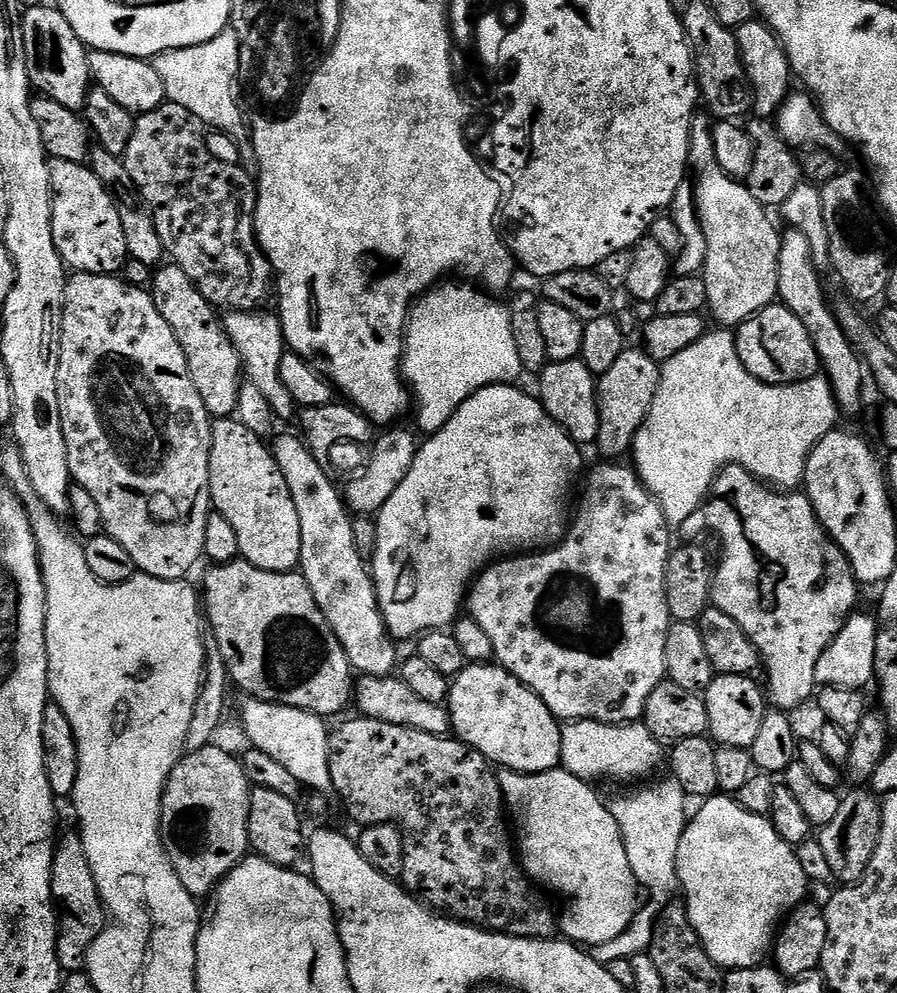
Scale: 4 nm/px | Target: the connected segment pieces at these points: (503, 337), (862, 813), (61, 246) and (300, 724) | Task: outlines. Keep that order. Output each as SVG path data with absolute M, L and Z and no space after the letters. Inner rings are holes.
M441 282L428 289L423 296L419 297L411 305L410 315L406 325L404 334L404 358L402 361L402 375L405 384L408 385L408 391L414 397L414 412L416 408L416 420L420 423L419 431L424 434L431 434L442 430L442 426L446 426L446 422L454 414L454 410L458 410L458 406L462 406L462 402L466 402L466 398L470 398L478 390L482 390L486 386L494 386L495 384L516 384L519 376L522 376L524 367L518 358L518 350L514 346L514 330L510 326L510 314L505 305L500 305L499 299L493 298L489 293L481 290L479 287L473 286L468 282L459 282L460 284L448 284L452 282Z
M871 791L852 792L845 795L838 806L834 822L819 829L818 839L832 871L833 881L841 885L857 884L874 858L874 850L880 837L880 800Z
M49 159L54 246L73 273L116 276L129 259L118 206L87 163Z
M265 700L255 701L256 720L248 720L244 724L244 732L248 735L248 744L262 750L262 754L270 754L281 766L286 766L294 778L305 789L312 789L318 794L332 792L330 778L330 746L328 737L330 728L325 717L316 716L294 706L268 704Z

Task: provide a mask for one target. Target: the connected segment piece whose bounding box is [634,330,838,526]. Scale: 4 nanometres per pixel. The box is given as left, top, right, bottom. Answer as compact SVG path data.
M728 330L716 331L720 332L705 331L704 336L698 338L698 342L694 342L694 346L689 346L687 350L682 350L682 354L674 354L674 358L663 361L660 370L658 394L654 394L654 402L650 406L646 422L642 422L642 426L636 435L634 445L636 461L634 461L634 467L640 476L640 480L647 486L648 493L662 506L664 516L668 519L669 525L672 526L682 526L686 522L686 518L690 518L694 513L701 511L702 505L709 499L710 493L713 491L718 473L723 468L728 467L729 464L742 465L756 479L763 480L765 484L775 486L777 489L799 489L804 482L804 471L806 470L808 455L811 454L814 446L827 432L831 432L837 427L836 416L838 417L838 409L836 399L832 393L832 385L828 383L823 375L811 376L810 379L797 384L767 384L762 382L758 378L754 378L754 374L750 374L750 370L746 370L746 366L742 366L742 358L738 358L735 335Z

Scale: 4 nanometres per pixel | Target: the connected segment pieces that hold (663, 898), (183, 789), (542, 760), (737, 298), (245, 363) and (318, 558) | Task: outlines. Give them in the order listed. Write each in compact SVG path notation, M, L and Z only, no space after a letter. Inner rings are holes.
M671 778L660 780L657 784L645 783L641 792L628 792L625 796L620 796L616 801L611 801L612 816L618 822L620 833L624 839L626 846L626 858L630 858L630 870L634 870L634 878L641 889L653 900L653 904L645 903L640 911L636 913L634 922L630 922L630 926L626 926L626 930L622 934L618 934L618 938L614 938L614 942L606 942L605 944L595 945L591 949L590 955L596 959L599 964L608 965L615 960L631 960L633 956L645 955L652 947L652 939L654 938L654 926L656 920L660 917L660 911L670 903L673 903L675 892L678 892L678 877L676 874L676 859L678 858L678 842L682 842L682 834L684 833L684 825L686 823L686 815L684 816L684 803L686 797L682 786L678 786L678 782Z
M209 746L197 752L188 752L174 766L160 807L160 842L164 845L174 866L174 874L197 898L211 897L221 880L225 880L244 857L249 855L248 827L250 826L250 798L253 785L249 784L243 763L224 748Z
M472 662L451 681L446 701L448 713L452 718L455 739L468 744L478 754L488 759L489 764L509 772L548 772L561 767L562 727L561 721L514 674L510 674L495 662Z
M703 115L692 118L688 162L691 171L696 171L696 209L706 234L706 262L702 275L706 282L707 311L720 323L717 325L739 326L777 299L781 233L772 225L768 217L771 215L756 201L754 194L750 194L747 183L730 178L722 166L718 166L712 137L713 121Z
M225 311L222 316L224 329L240 355L243 375L266 397L266 402L274 410L274 414L281 420L288 420L297 415L298 406L290 396L290 390L282 382L278 370L282 363L282 354L286 350L284 343L284 327L280 325L279 315L260 317L256 312Z
M299 435L279 436L271 441L270 447L274 462L278 462L278 470L282 470L282 478L286 478L286 486L290 486L294 510L298 510L298 526L302 534L299 571L314 594L314 602L318 602L318 610L326 614L326 622L338 642L342 642L342 650L346 650L346 658L353 669L360 676L393 675L398 668L398 644L388 633L369 565L358 554L353 517L341 489L332 485L329 469L319 464Z

